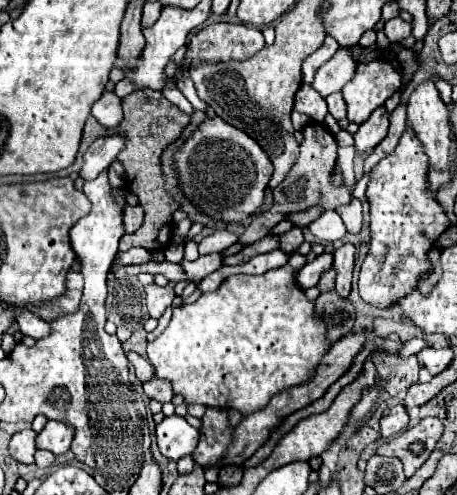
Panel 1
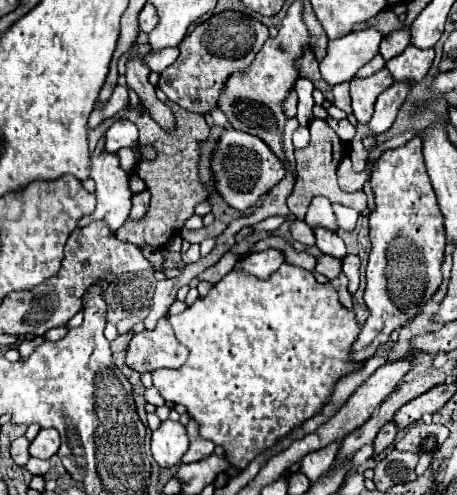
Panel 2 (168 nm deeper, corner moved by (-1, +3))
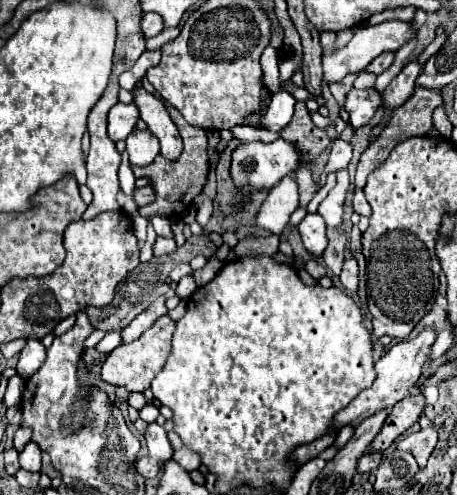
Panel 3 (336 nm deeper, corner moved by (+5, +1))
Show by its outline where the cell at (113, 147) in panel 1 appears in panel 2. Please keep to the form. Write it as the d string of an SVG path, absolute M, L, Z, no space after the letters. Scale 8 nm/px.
M118 119L106 131L106 151L116 153L122 147L134 147L138 141L138 129L128 119Z

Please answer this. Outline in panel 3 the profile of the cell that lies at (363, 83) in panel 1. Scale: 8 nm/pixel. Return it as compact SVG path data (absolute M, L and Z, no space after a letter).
M352 89L346 95L344 109L350 113L350 125L354 129L368 125L368 121L374 117L376 109L382 105L380 93L372 89Z

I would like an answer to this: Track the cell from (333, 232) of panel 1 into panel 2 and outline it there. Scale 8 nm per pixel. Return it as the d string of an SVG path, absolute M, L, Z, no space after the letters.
M314 197L312 199L308 213L306 213L306 223L310 227L324 225L324 227L330 227L330 229L336 231L336 219L334 219L334 213L332 213L332 205L326 197Z

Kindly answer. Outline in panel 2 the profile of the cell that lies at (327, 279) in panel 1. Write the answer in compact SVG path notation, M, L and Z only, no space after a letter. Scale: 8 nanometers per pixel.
M320 255L318 257L318 263L316 263L316 271L322 273L322 275L326 275L328 279L334 279L342 271L342 261L340 259L334 259L330 255Z

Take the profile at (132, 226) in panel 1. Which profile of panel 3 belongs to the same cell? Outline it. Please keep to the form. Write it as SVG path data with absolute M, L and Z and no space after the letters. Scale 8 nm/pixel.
M146 185L146 187L142 187L142 189L134 189L134 193L132 193L132 201L134 201L138 207L150 203L152 199L154 199L154 191L152 191L150 185Z

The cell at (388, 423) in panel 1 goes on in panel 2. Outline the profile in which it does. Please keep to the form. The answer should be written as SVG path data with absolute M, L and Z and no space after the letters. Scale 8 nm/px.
M390 421L378 431L378 435L374 439L374 455L380 455L384 449L388 449L394 443L394 439L396 439L396 427Z

